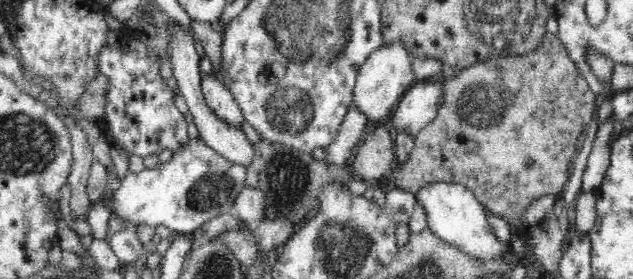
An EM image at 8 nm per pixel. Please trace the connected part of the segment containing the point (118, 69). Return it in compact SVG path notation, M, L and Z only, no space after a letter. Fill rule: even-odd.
M129 36L127 46L108 44L98 74L106 78L103 117L106 117L107 140L116 142L131 156L144 159L163 150L175 154L190 139L185 115L175 106L176 90L159 73L157 55L151 55L139 37Z

